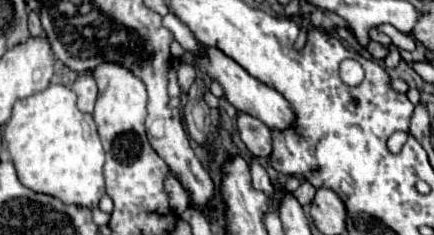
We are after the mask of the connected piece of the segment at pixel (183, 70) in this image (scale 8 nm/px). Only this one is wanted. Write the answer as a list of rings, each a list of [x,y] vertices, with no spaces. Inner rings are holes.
[[[182,62],[182,64],[178,66],[178,72],[176,72],[176,74],[178,74],[178,86],[180,86],[184,92],[188,92],[190,84],[192,84],[194,78],[196,78],[196,70],[194,70],[194,66]]]

